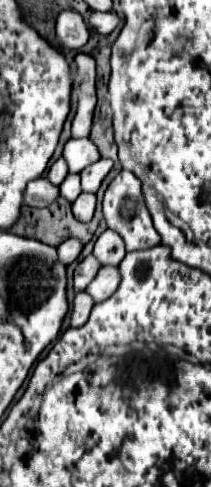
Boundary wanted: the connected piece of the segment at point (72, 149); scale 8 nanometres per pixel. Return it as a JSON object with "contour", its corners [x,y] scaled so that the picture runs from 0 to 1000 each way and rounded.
{"contour":[[[327,285],[299,306],[299,322],[327,339],[327,355],[384,355],[412,339],[450,335],[479,318],[460,310],[460,298],[422,285]]]}

